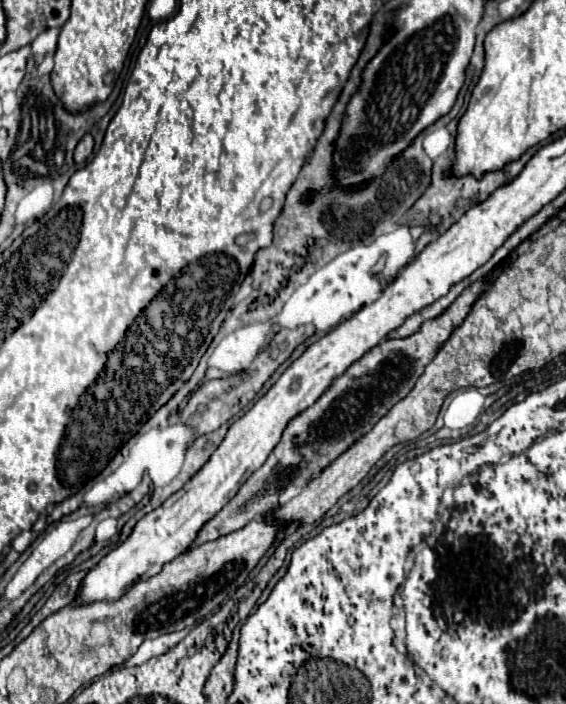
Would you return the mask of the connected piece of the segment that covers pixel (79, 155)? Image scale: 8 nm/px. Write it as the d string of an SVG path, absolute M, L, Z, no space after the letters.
M85 134L81 138L81 142L77 144L77 148L75 148L75 162L77 164L85 162L91 156L91 152L93 152L93 136L91 134Z

